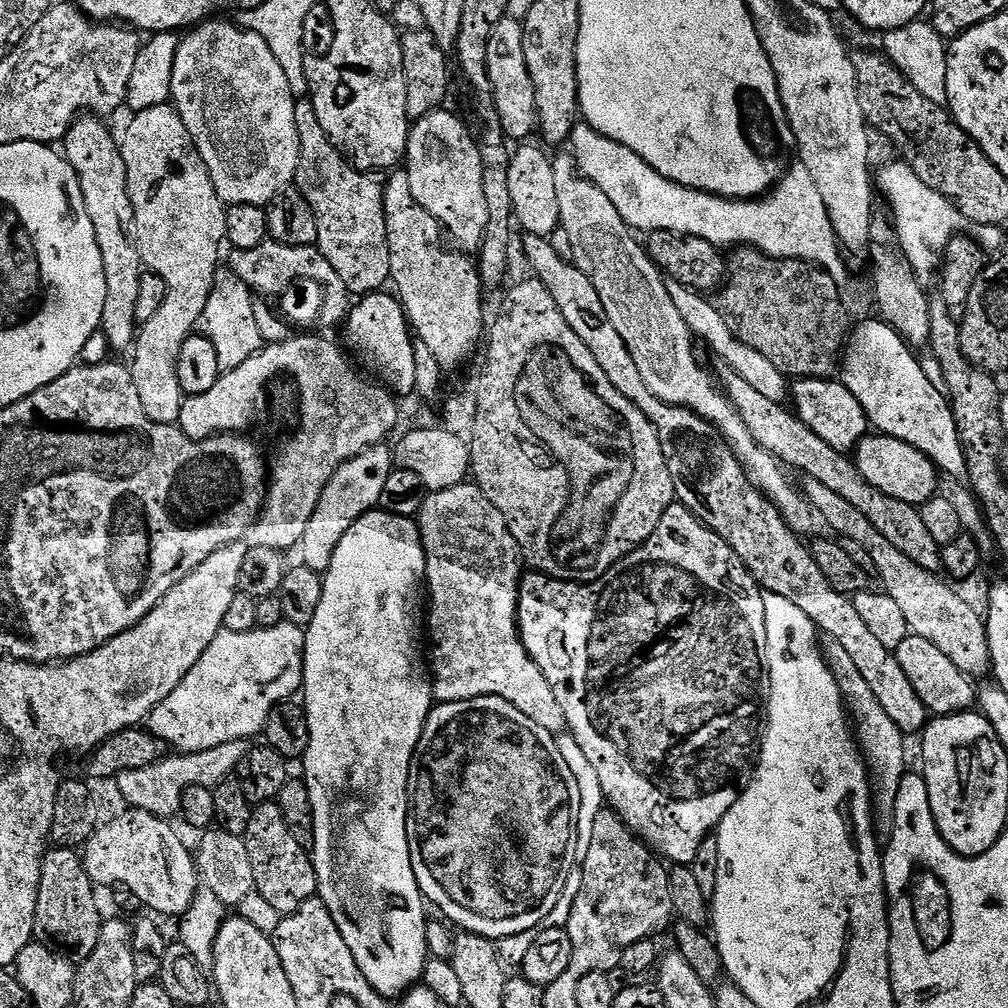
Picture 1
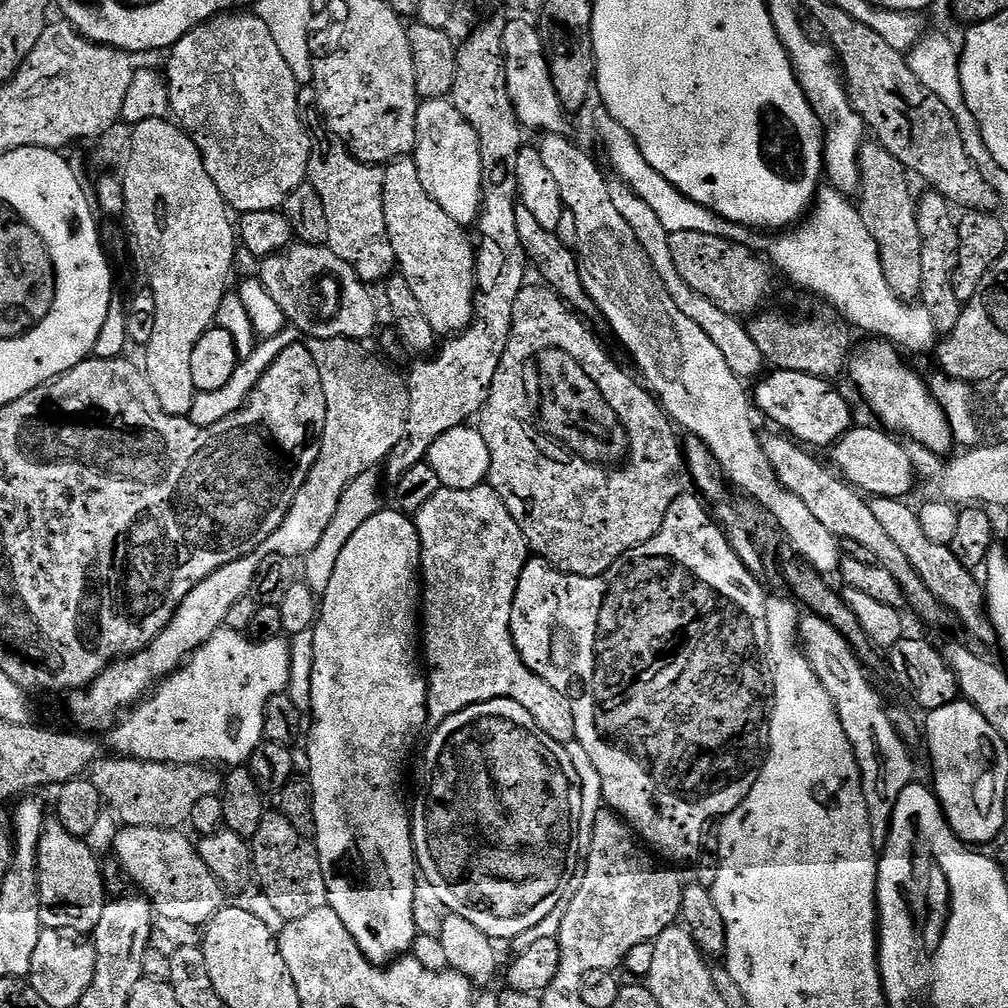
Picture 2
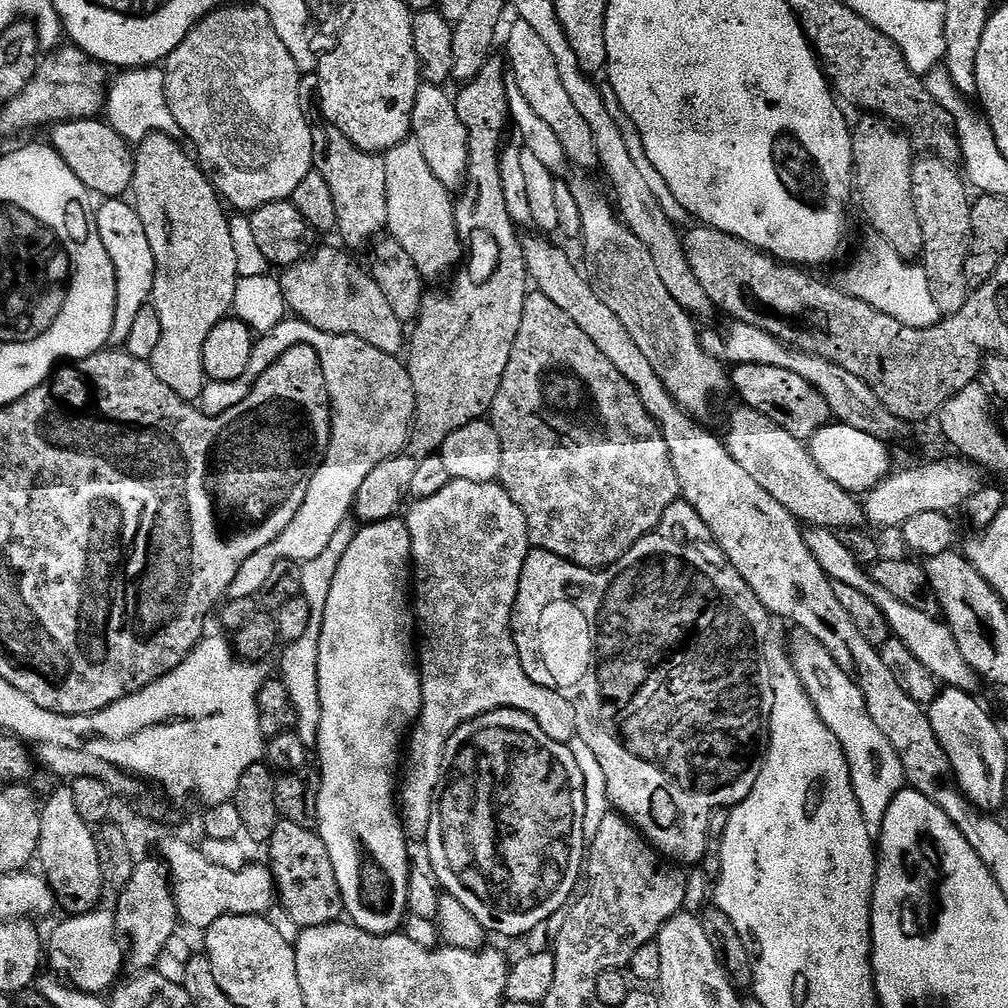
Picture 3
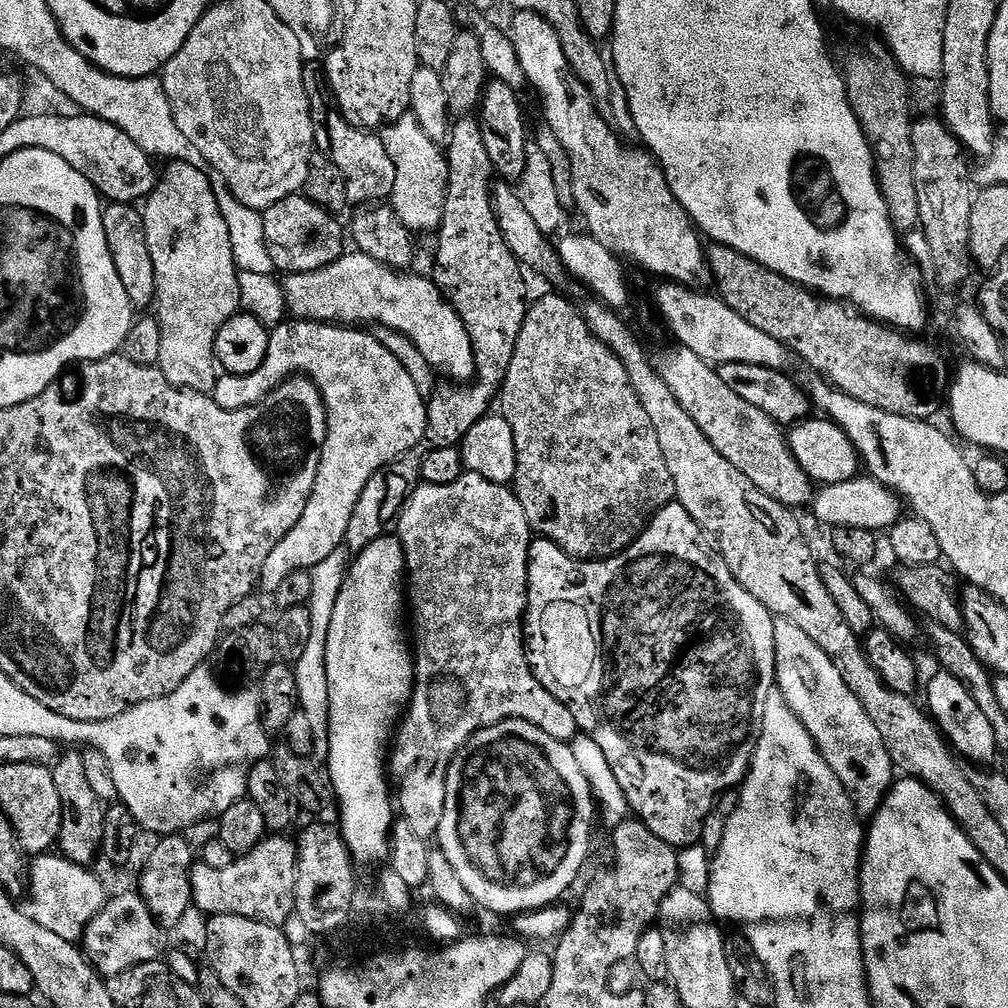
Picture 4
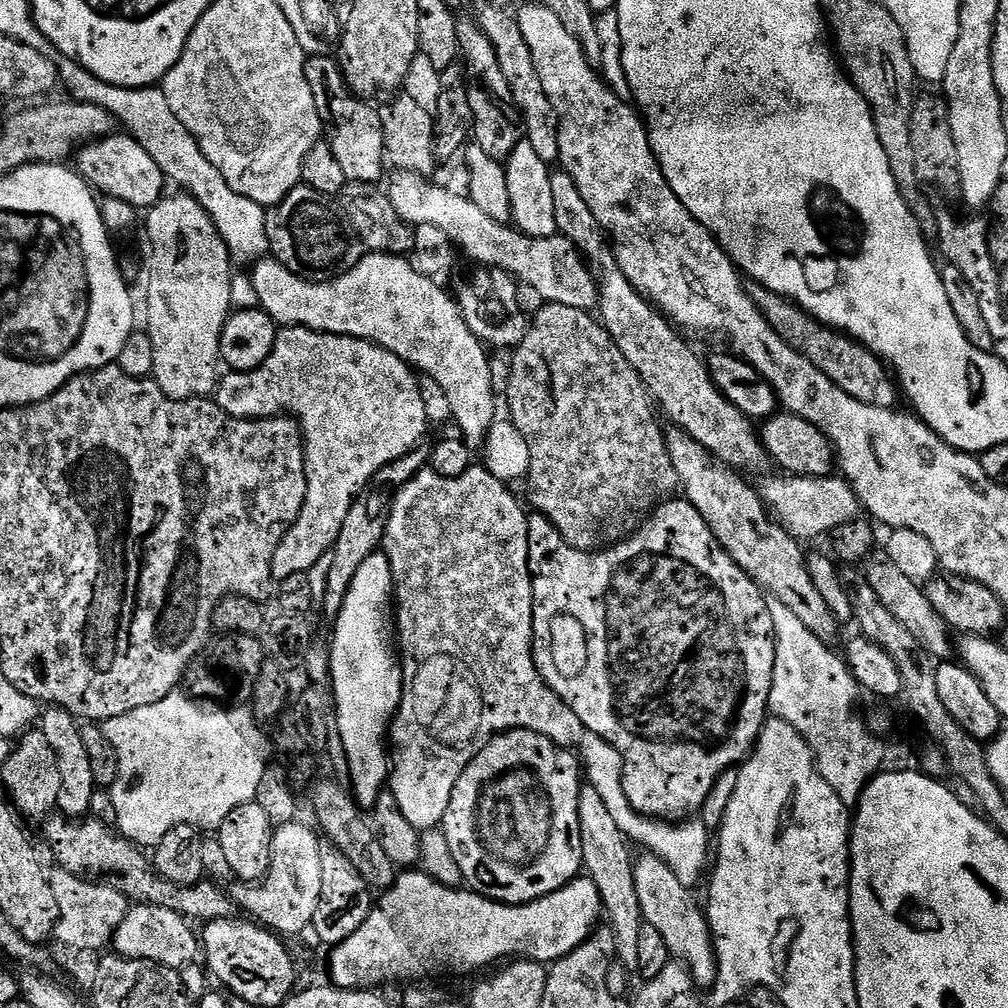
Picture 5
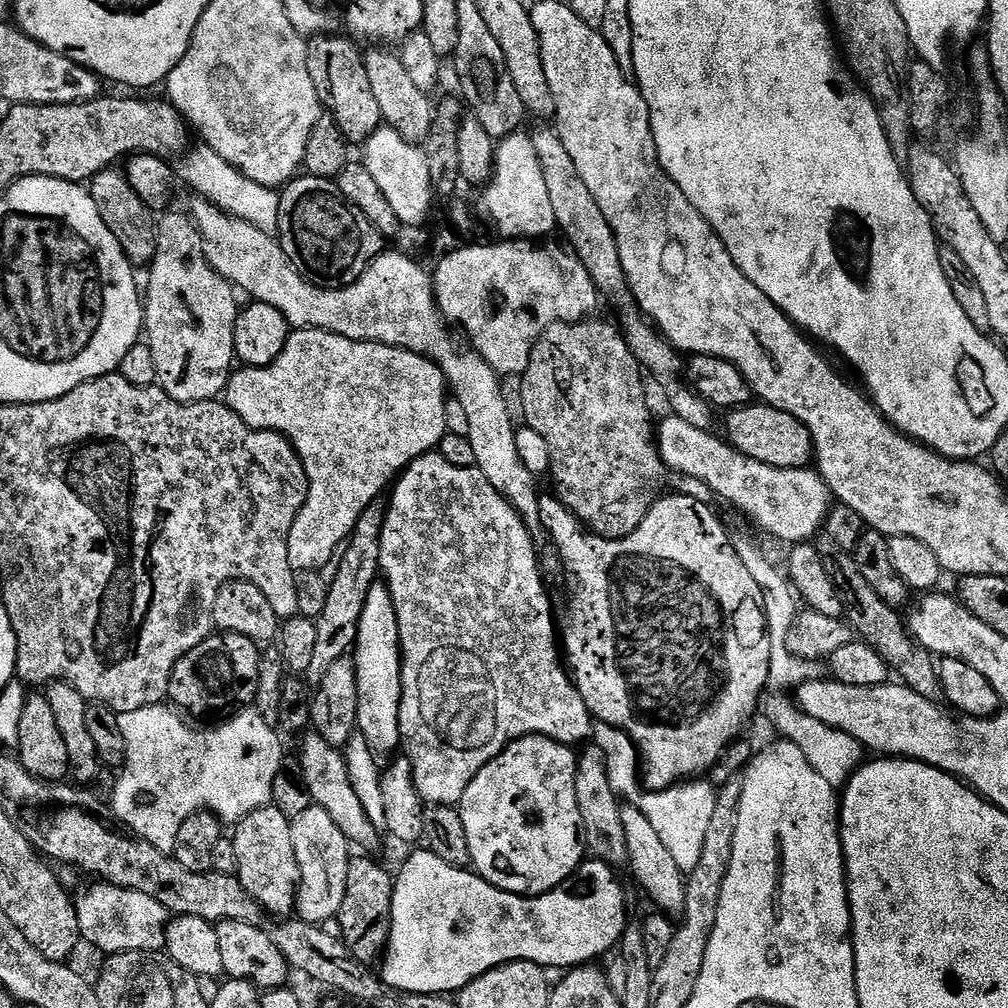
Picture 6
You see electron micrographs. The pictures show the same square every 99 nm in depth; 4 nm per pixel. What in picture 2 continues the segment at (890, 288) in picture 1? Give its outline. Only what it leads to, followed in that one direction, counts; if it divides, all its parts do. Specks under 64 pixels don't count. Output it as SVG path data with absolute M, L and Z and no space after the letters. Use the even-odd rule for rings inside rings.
M866 142L860 148L860 217L880 247L886 286L890 286L899 300L912 302L922 290L922 234L918 234L917 201L914 196L912 200L908 176L902 162L898 162L898 158L894 158L894 154L890 154L890 150L886 150L880 143Z

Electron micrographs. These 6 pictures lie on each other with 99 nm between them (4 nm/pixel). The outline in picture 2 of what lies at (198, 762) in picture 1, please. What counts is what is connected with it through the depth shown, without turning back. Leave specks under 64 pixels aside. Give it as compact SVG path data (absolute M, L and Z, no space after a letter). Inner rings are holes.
M102 756L89 772L88 779L105 803L114 808L125 827L179 829L191 819L198 802L223 791L223 775L205 765L150 763L132 757L113 757Z

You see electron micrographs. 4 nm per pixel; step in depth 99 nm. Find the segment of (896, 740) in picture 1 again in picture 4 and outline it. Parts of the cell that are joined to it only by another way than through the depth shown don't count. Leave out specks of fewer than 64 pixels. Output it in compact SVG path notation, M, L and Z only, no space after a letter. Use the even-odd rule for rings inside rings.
M776 620L776 688L784 695L790 710L806 726L827 764L831 767L855 806L856 816L870 820L876 815L885 796L895 783L896 765L892 760L881 731L870 719L836 663L802 630L789 620Z

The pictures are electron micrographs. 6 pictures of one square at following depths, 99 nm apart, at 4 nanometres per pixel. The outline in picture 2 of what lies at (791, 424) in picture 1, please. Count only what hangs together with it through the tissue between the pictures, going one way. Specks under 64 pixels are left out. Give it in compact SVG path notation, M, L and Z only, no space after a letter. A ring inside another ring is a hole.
M878 496L871 501L871 506L882 530L886 530L887 536L902 549L902 554L906 554L906 562L914 566L926 590L930 590L930 594L934 594L934 598L938 598L938 602L943 604L951 615L953 612L960 619L961 626L978 643L995 645L997 643L996 631L988 617L988 606L981 581L979 579L976 581L972 577L975 576L973 569L962 566L962 562L954 558L949 545L933 542L923 533L919 511L915 507L911 508L908 502L903 499L895 500Z

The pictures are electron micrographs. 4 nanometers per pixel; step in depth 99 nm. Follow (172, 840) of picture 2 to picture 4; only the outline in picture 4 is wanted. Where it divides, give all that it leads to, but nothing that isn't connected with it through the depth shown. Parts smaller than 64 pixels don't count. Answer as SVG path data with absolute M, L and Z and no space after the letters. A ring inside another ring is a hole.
M272 834L260 841L259 846L246 855L233 859L226 870L214 870L203 862L192 865L192 903L205 912L205 917L241 916L251 920L260 920L263 924L283 926L296 910L296 846L284 834Z

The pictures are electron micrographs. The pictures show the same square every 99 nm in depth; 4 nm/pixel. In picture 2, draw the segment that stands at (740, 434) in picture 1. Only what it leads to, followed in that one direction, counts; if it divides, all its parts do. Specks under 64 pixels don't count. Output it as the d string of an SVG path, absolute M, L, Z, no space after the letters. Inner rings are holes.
M544 132L541 135L541 140L538 141L538 147L542 156L542 163L550 170L550 175L553 176L554 182L558 182L558 190L562 190L562 202L565 209L574 214L575 227L578 230L578 242L574 249L576 254L576 261L578 262L578 270L582 274L582 282L584 289L588 291L588 297L596 303L597 313L602 317L608 319L608 324L612 327L612 332L618 339L624 343L624 348L630 355L636 359L636 364L640 367L639 375L642 377L643 383L647 385L653 396L660 402L661 408L664 409L669 420L673 425L685 428L685 433L688 436L697 436L702 442L706 442L706 446L718 458L720 469L724 471L727 483L732 484L736 488L741 488L750 499L756 504L761 504L766 511L772 515L773 520L777 526L780 527L782 535L788 539L788 544L801 556L803 563L809 568L813 568L815 572L821 574L839 573L840 562L842 559L842 544L841 541L834 534L830 534L830 530L826 530L826 526L822 526L822 522L818 522L818 518L814 518L814 513L808 509L799 498L794 494L790 494L790 490L786 490L786 486L782 486L782 482L778 482L778 474L774 474L774 466L770 466L770 458L766 458L766 450L764 449L764 442L761 433L756 433L756 420L752 417L754 413L754 400L746 389L745 381L741 380L739 376L734 374L734 370L730 370L730 365L726 362L726 357L718 351L718 346L714 346L714 342L710 342L710 337L702 331L702 326L696 325L695 322L690 322L690 318L686 318L686 314L682 314L682 310L678 310L678 306L674 303L674 298L670 298L670 294L666 290L666 286L662 286L662 278L658 278L658 274L654 270L654 266L650 266L650 258L646 258L646 250L642 250L642 246L638 246L638 238L634 238L634 230L630 230L630 226L626 226L626 222L622 218L622 214L618 214L618 209L614 207L614 202L610 202L610 190L608 189L609 177L604 176L605 169L599 168L596 165L596 160L588 152L583 152L578 145L572 141L568 136L560 136L556 132Z

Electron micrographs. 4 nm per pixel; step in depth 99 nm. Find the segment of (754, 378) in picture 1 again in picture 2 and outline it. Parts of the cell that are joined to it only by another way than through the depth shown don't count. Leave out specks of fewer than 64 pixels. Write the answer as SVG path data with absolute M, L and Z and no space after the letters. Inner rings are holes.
M612 178L609 179L608 189L610 202L614 202L618 214L622 214L626 226L634 230L634 238L638 238L638 246L646 250L646 258L650 258L650 266L654 266L658 278L662 278L662 286L666 286L670 298L674 298L678 310L682 310L682 314L686 314L690 322L702 326L702 331L710 337L710 342L714 342L714 346L718 346L718 351L726 357L730 370L734 370L736 376L745 382L751 381L751 376L759 377L765 371L766 361L762 350L758 350L758 345L754 343L754 338L750 338L745 321L741 317L726 314L726 310L718 310L718 306L702 298L698 290L690 290L690 286L686 286L682 274L678 274L678 266L674 266L674 258L670 254L670 234L666 226L662 226L658 214L654 214L654 210L650 210L650 206L646 206L646 202L642 202L642 198L638 198L638 194L630 190L630 186L626 186L619 178Z

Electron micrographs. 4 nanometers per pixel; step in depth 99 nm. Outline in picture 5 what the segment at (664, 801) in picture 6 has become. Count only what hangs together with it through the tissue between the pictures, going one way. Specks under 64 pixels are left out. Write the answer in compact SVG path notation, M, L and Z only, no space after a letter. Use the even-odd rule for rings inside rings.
M591 734L583 736L578 745L578 760L582 765L582 772L587 783L594 790L598 790L598 794L602 794L602 800L609 807L614 822L618 822L618 826L635 843L637 840L638 843L645 844L643 847L647 851L662 858L662 862L666 862L666 866L674 870L682 886L695 889L696 883L704 876L704 867L708 864L710 829L704 825L704 821L699 818L688 818L683 822L657 822L655 819L645 818L639 812L635 812L632 803L628 800L628 795L624 793L626 769L623 755L614 745L608 744L601 737Z

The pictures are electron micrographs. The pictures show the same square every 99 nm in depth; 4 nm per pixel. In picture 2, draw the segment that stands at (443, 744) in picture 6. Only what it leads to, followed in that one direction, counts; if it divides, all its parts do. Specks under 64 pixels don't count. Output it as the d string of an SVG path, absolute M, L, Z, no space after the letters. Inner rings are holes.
M481 486L479 488L471 488L470 490L454 490L453 488L441 487L438 494L434 494L434 498L430 498L430 502L426 502L426 506L422 506L419 512L415 513L414 519L416 521L416 529L418 530L418 538L420 539L420 570L422 573L422 660L426 665L426 679L428 681L428 719L433 725L442 723L446 718L450 718L454 714L458 714L462 710L466 710L470 706L475 704L481 704L487 700L513 700L518 702L518 706L522 706L522 710L526 710L534 718L534 722L538 722L538 726L546 734L550 734L550 738L554 738L554 742L567 746L570 741L575 740L575 722L571 713L574 707L573 701L568 701L562 693L556 692L555 683L538 678L532 671L525 666L522 662L522 658L518 654L518 650L514 646L514 638L512 637L512 631L510 630L510 614L512 613L512 607L514 606L514 594L518 590L518 578L522 574L525 564L530 559L530 549L526 538L522 534L522 530L518 530L518 522L514 522L514 518L510 518L510 510L506 510L506 506L502 502L502 498L498 498L498 494L493 488L487 486Z

